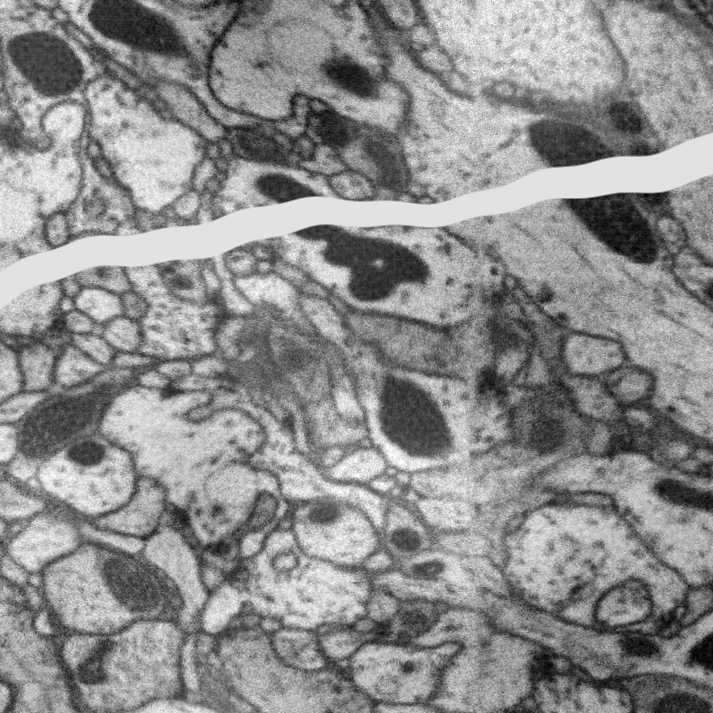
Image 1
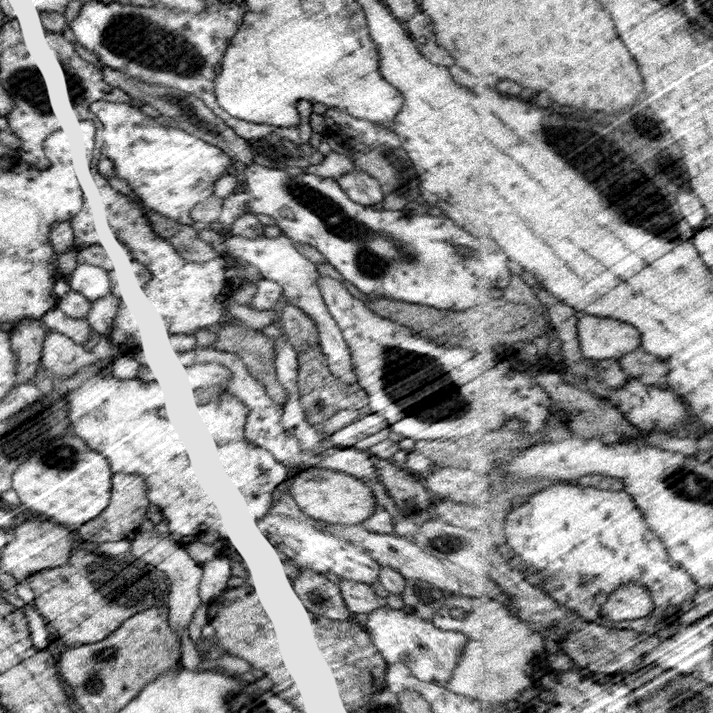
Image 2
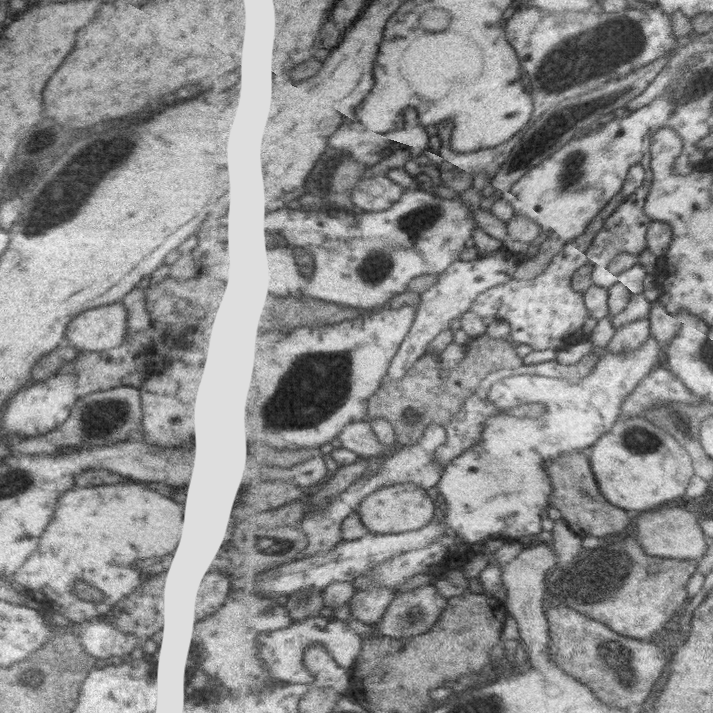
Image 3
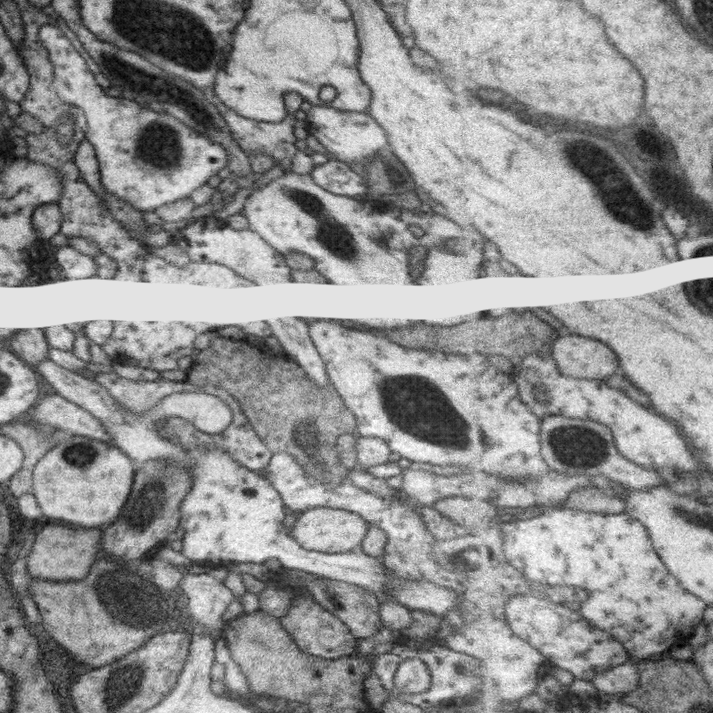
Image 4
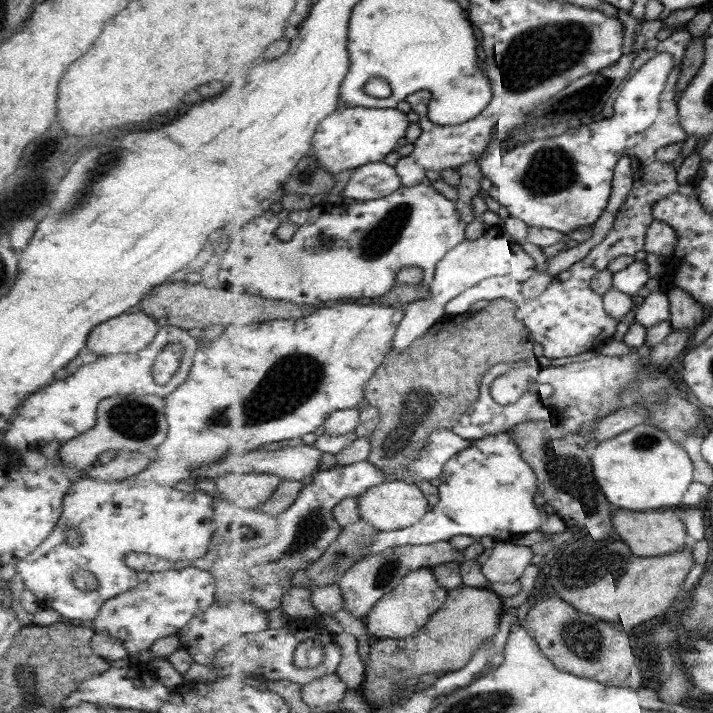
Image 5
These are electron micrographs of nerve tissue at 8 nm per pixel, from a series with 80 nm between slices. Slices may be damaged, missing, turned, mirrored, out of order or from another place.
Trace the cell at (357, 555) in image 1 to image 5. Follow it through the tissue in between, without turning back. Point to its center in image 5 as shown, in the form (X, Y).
(396, 505)

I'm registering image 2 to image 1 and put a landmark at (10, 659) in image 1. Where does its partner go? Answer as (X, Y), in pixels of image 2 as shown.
(8, 679)

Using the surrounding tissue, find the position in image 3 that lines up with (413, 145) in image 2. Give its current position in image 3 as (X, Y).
(317, 143)

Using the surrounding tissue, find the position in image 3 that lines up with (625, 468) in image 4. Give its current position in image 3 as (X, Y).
(59, 439)

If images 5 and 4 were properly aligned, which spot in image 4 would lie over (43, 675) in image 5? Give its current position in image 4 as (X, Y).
(681, 712)

